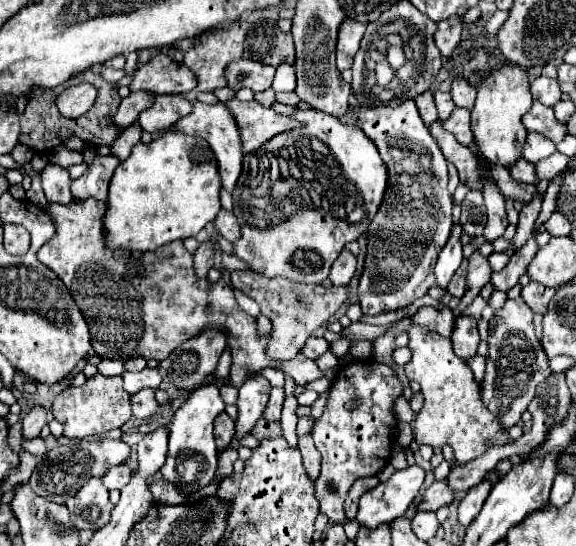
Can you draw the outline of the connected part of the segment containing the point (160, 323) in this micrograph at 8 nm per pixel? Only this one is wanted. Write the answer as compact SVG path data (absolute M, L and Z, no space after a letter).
M74 200L68 206L50 204L46 212L52 216L56 232L52 240L38 250L38 260L54 270L74 296L88 322L92 346L102 358L128 360L128 354L134 354L162 362L190 336L216 324L228 332L232 386L242 386L248 378L248 368L258 372L274 364L266 356L270 336L258 336L256 320L236 304L228 284L222 280L208 284L208 280L198 280L194 276L192 254L184 248L182 240L170 242L156 252L108 250L102 226L106 202Z

